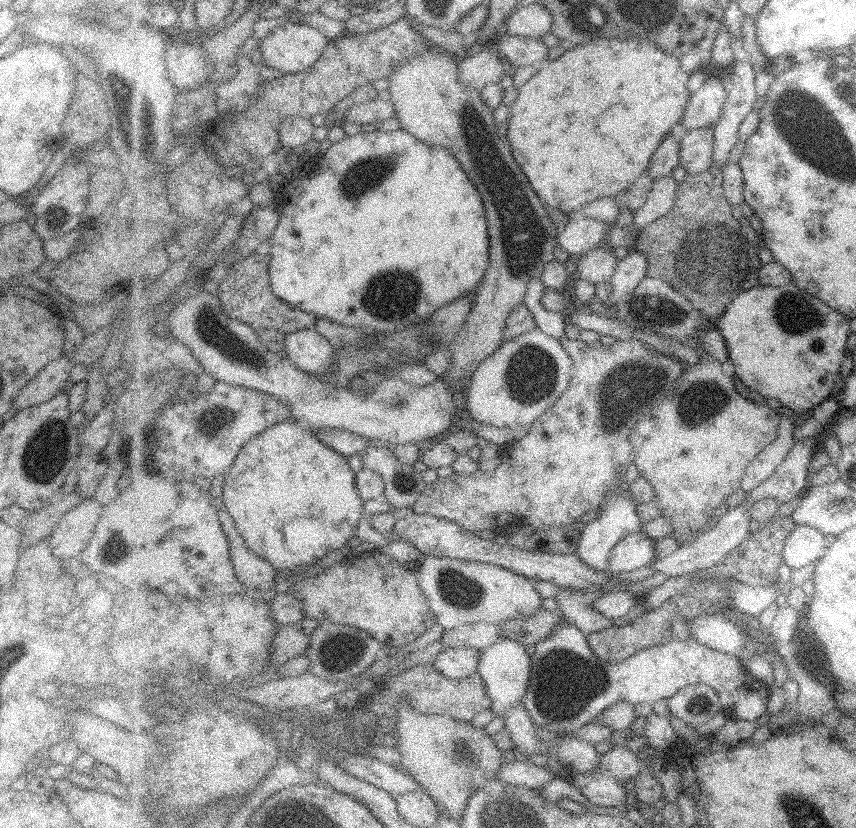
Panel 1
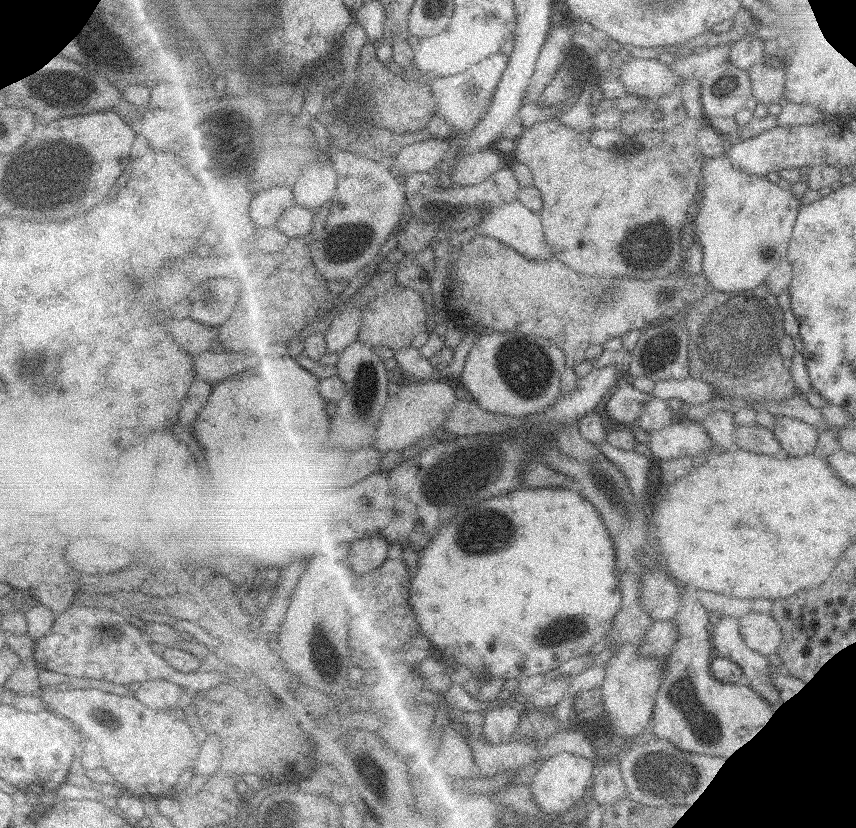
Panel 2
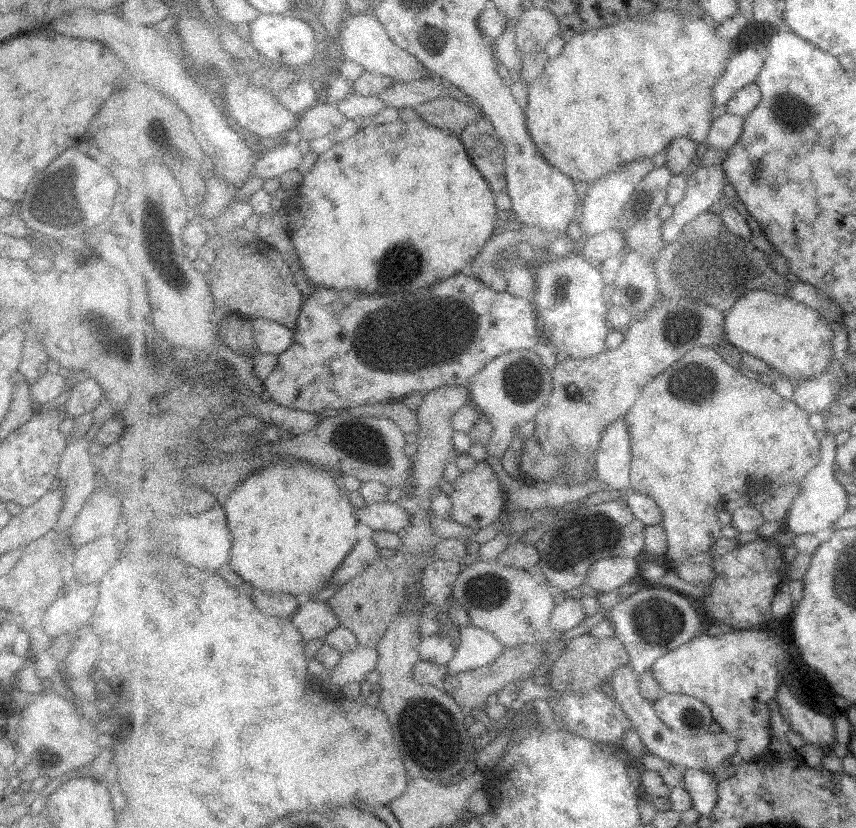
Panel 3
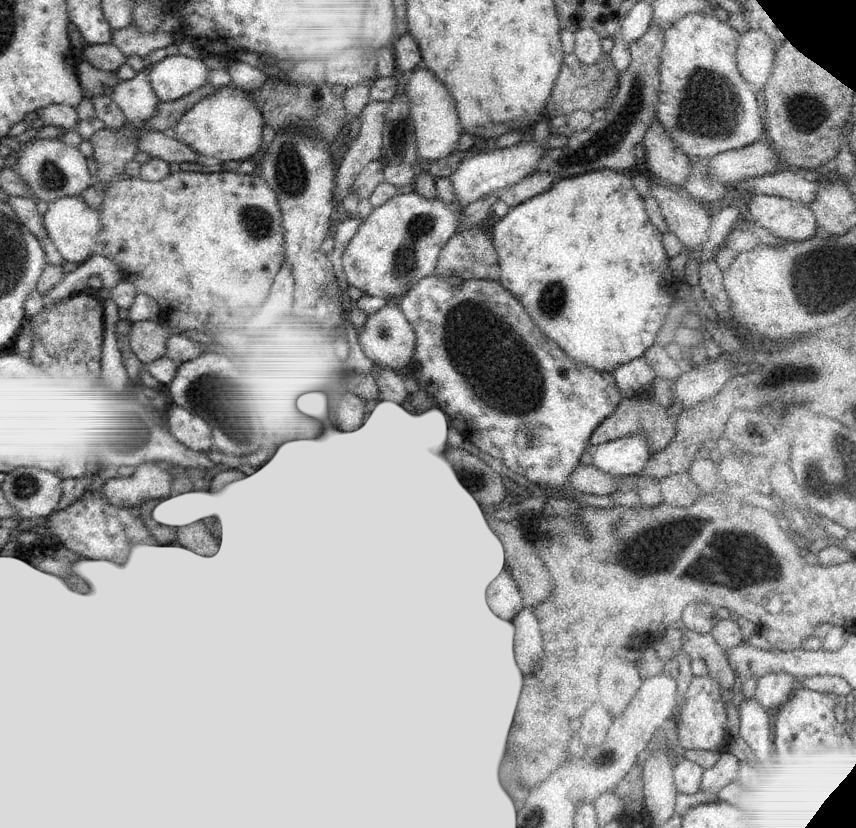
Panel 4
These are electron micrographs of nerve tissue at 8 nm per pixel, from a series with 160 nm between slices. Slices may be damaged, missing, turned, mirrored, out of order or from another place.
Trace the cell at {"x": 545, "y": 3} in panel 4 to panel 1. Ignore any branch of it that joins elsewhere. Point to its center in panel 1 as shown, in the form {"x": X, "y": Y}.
{"x": 578, "y": 135}

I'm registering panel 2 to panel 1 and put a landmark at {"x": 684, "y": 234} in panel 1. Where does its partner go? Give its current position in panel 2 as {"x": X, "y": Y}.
{"x": 738, "y": 377}

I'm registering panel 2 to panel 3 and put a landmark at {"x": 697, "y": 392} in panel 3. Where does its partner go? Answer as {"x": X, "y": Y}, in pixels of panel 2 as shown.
{"x": 645, "y": 249}

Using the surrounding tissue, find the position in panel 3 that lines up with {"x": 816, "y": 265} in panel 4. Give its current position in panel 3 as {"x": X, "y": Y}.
{"x": 224, "y": 51}

